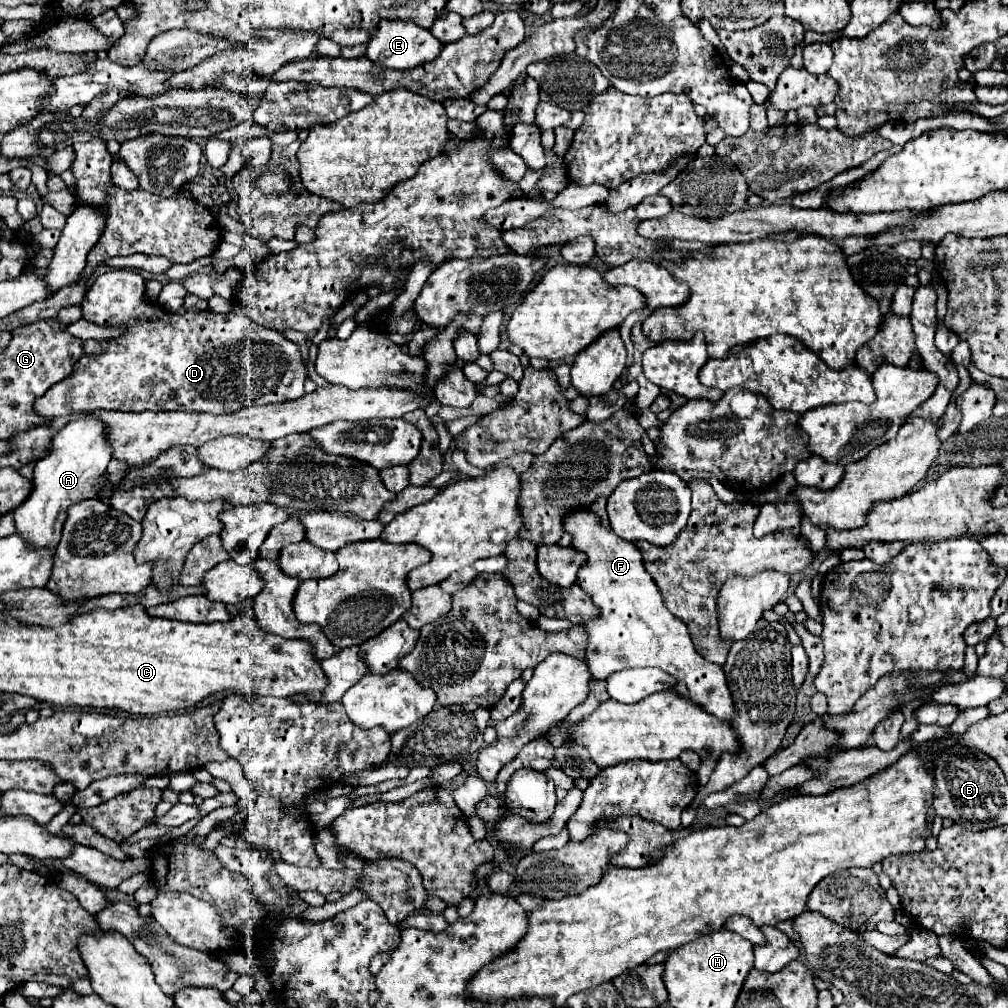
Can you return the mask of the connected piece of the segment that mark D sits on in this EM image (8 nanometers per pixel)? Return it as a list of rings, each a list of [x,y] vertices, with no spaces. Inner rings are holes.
[[[116,269],[116,271],[108,271],[104,275],[100,275],[92,287],[88,289],[84,301],[82,301],[82,311],[84,311],[84,319],[98,323],[98,325],[118,325],[126,329],[126,335],[108,343],[102,343],[106,347],[106,353],[102,355],[84,355],[78,365],[74,367],[74,373],[70,379],[60,381],[58,385],[54,385],[54,389],[48,389],[46,395],[38,397],[38,401],[34,403],[34,411],[40,417],[62,417],[62,415],[72,415],[76,411],[96,411],[96,409],[112,409],[112,411],[200,411],[200,413],[214,413],[214,415],[222,415],[222,413],[234,413],[246,405],[268,405],[268,403],[282,403],[282,401],[292,401],[304,395],[304,379],[306,379],[306,367],[302,363],[302,355],[296,343],[288,341],[280,331],[274,329],[266,329],[262,325],[254,325],[254,321],[248,317],[248,313],[244,311],[244,307],[240,303],[232,305],[230,313],[214,313],[214,311],[186,311],[184,315],[176,315],[176,313],[168,313],[164,307],[160,305],[148,305],[144,303],[144,281],[118,281],[118,277],[138,277],[138,273],[126,271],[126,269]]]

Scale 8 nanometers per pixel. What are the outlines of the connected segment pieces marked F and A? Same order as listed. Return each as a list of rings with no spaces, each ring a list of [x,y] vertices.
[[[586,507],[566,513],[562,525],[564,531],[572,535],[572,549],[586,555],[576,583],[590,595],[592,603],[602,609],[598,619],[584,625],[590,633],[586,663],[592,675],[596,679],[608,679],[612,673],[630,667],[658,667],[678,677],[678,685],[674,687],[676,693],[702,705],[718,719],[730,721],[734,717],[734,701],[730,701],[722,667],[702,661],[696,653],[686,625],[672,617],[656,583],[644,569],[642,553],[636,543],[624,541],[614,535],[612,529],[602,527],[602,519]]]
[[[94,417],[76,419],[54,437],[52,453],[34,465],[34,481],[28,499],[12,511],[16,533],[30,549],[50,549],[50,553],[56,551],[68,507],[84,499],[94,499],[98,477],[106,471],[110,459],[112,453],[106,445],[106,431],[102,421]]]

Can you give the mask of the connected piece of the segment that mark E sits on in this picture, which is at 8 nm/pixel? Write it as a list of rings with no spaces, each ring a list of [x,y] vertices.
[[[380,19],[374,35],[368,41],[366,57],[374,65],[384,67],[384,69],[412,69],[412,67],[418,67],[418,65],[438,57],[440,49],[442,49],[442,43],[436,37],[432,37],[432,33],[428,29],[414,25],[414,21]]]

